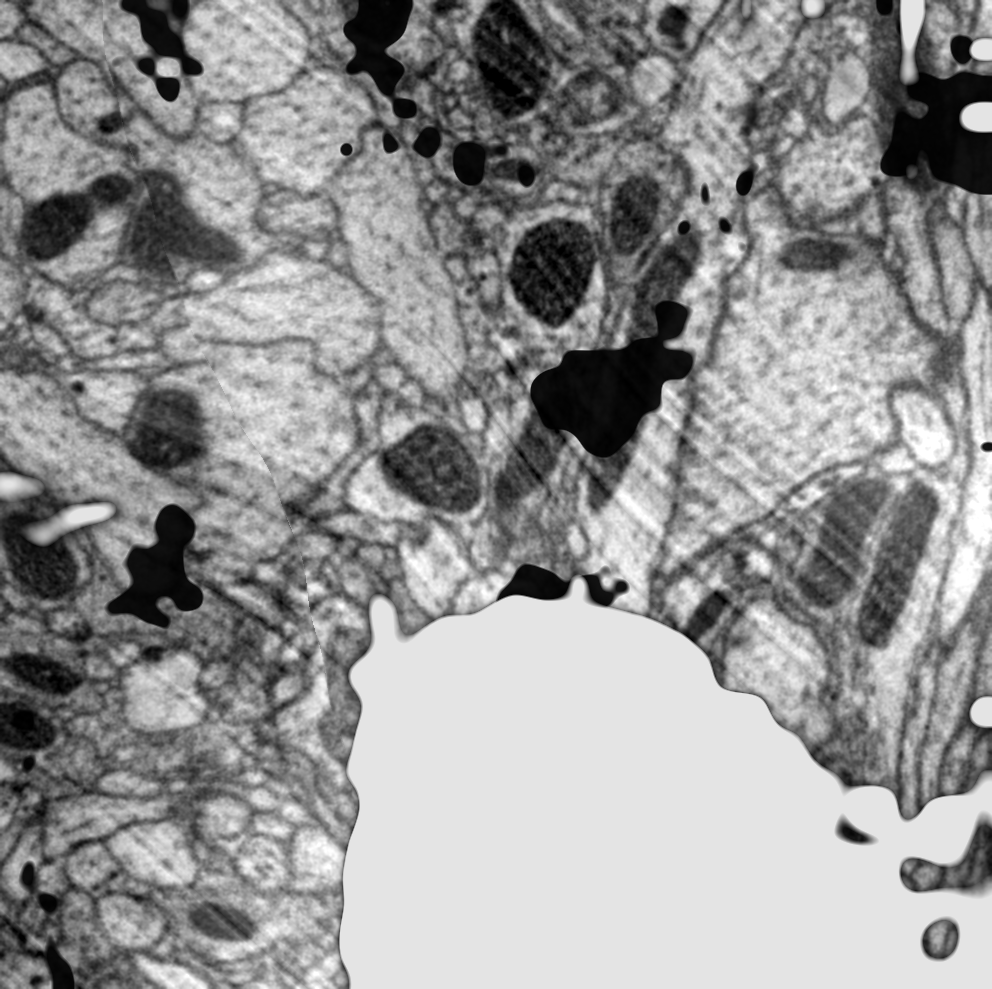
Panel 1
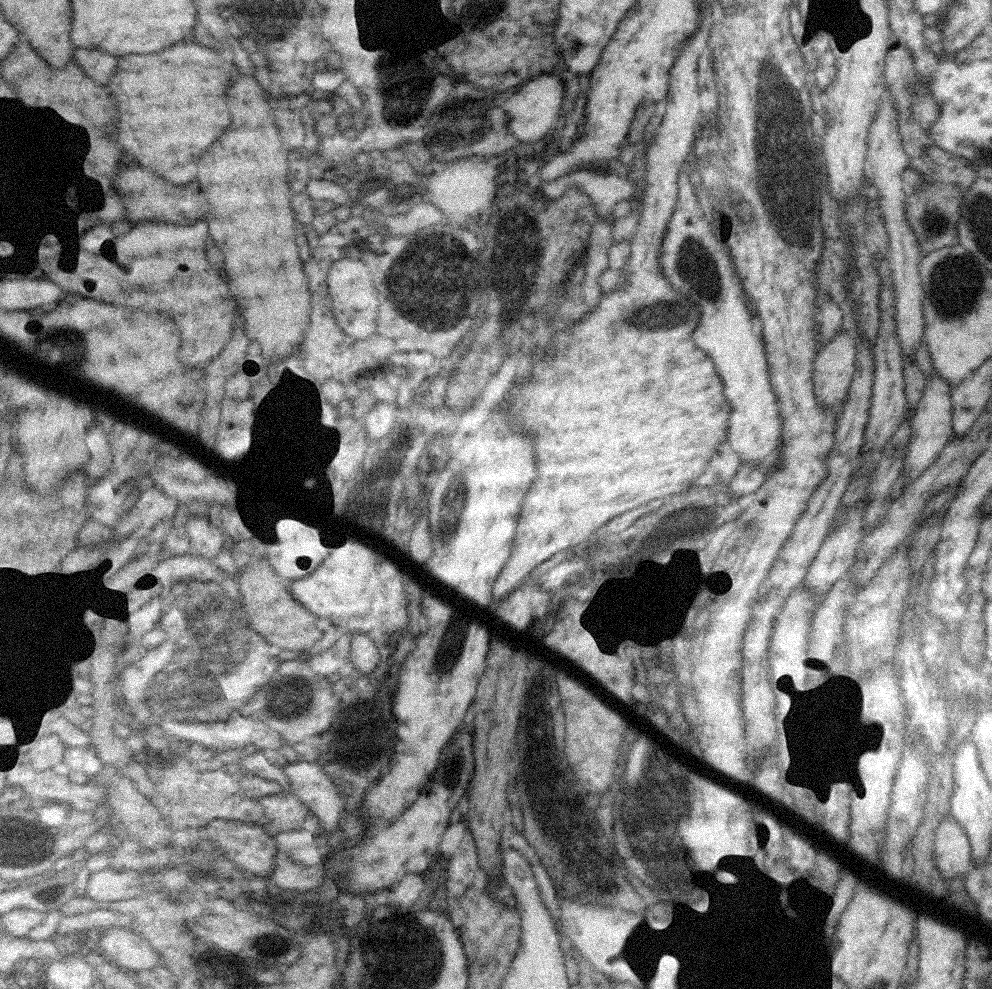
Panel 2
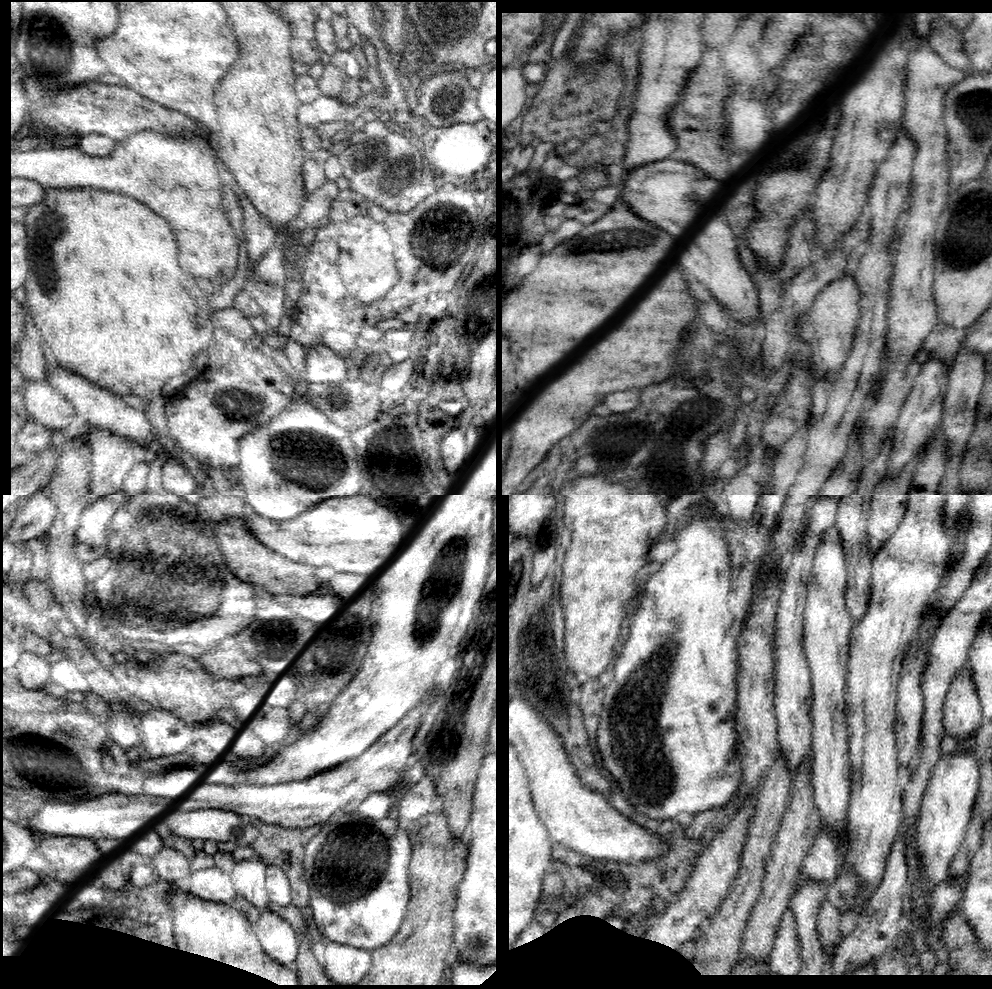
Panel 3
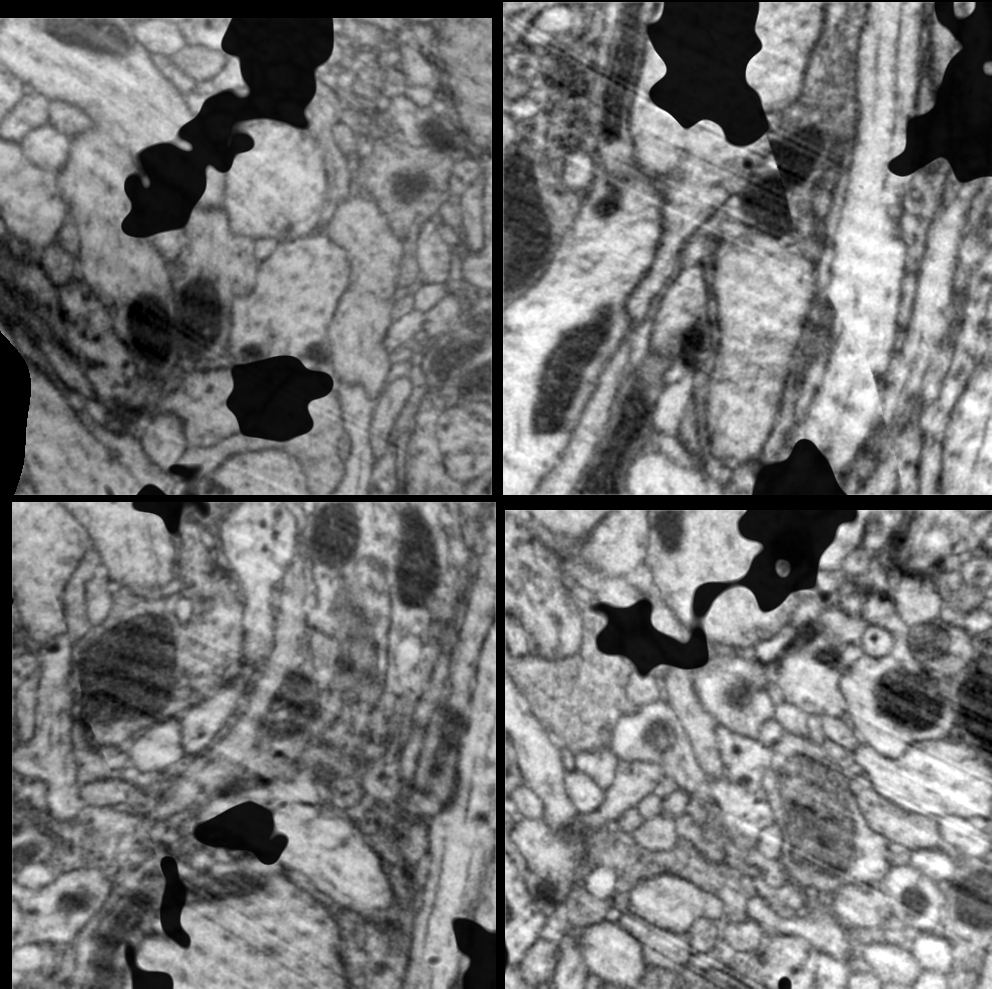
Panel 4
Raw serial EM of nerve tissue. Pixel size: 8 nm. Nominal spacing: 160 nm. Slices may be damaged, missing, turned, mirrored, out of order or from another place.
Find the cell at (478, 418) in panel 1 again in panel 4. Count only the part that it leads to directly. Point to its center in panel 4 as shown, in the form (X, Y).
(917, 601)

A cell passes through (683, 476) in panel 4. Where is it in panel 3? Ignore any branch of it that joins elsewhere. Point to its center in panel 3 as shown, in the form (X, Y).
(584, 820)

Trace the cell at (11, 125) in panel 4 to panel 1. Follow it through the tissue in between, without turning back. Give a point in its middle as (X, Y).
(0, 17)

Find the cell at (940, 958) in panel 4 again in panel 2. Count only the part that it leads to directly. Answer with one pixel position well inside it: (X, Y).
(311, 783)

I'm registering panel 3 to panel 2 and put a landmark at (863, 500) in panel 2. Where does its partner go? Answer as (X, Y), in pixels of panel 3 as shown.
(881, 424)

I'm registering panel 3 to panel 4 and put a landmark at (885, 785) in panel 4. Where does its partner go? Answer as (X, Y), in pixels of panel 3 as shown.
(257, 533)

